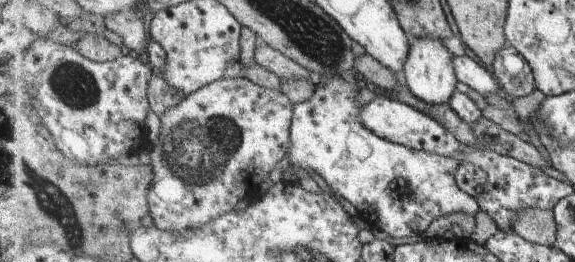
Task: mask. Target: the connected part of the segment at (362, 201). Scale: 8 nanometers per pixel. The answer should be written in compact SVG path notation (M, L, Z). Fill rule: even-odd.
M340 75L315 78L312 97L295 105L290 142L290 162L305 171L319 174L328 186L357 208L361 218L370 228L387 232L395 238L407 238L410 234L421 235L429 224L445 214L464 212L475 216L480 211L477 199L461 190L456 174L460 162L465 162L465 154L455 156L416 151L398 145L383 137L378 137L369 127L362 125L362 107L357 102L359 86L353 80L345 80Z

